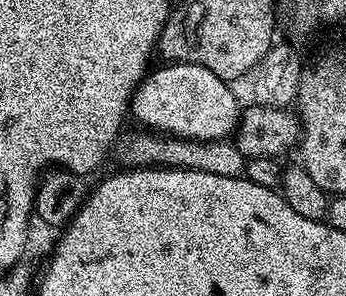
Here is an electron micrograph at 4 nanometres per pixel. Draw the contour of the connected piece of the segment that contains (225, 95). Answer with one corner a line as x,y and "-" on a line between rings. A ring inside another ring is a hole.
168,62
160,67
164,68
157,72
156,69
149,71
132,95
130,116
140,123
141,129
165,136
180,136
183,140
223,140
237,131
242,119
242,104
236,101
235,94
228,89
231,88
229,81
218,78
218,74
210,74
206,66
197,64

